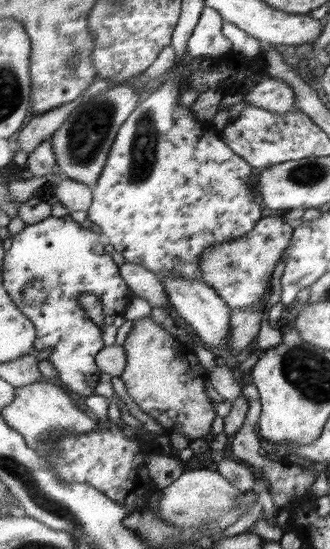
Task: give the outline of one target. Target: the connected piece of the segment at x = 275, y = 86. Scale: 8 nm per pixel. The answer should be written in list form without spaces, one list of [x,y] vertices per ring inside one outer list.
[[[268,74],[243,95],[243,100],[249,102],[249,106],[271,110],[276,114],[288,114],[297,110],[294,98],[294,90],[290,84]]]

